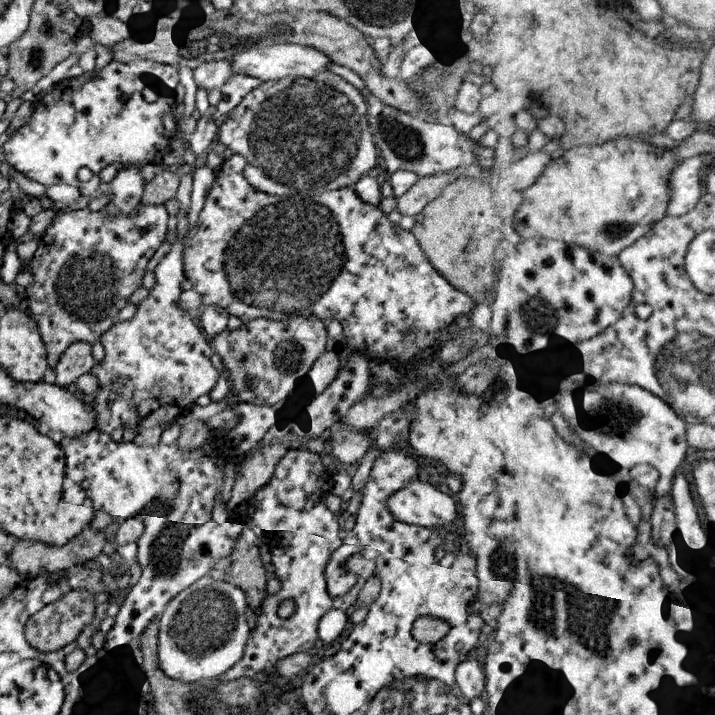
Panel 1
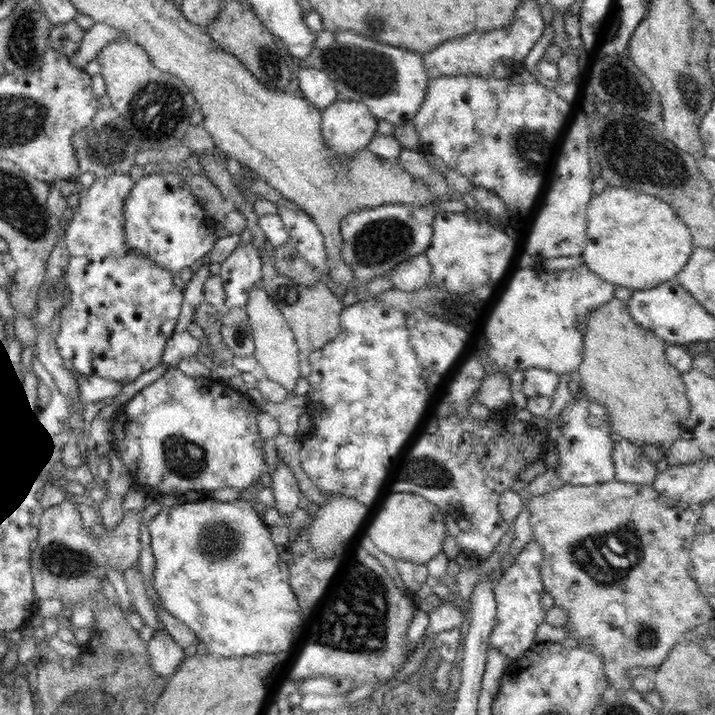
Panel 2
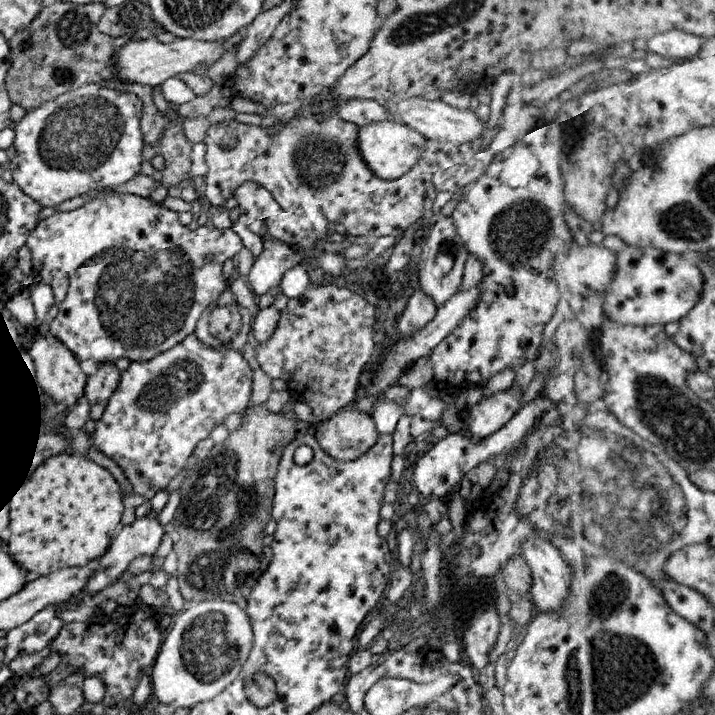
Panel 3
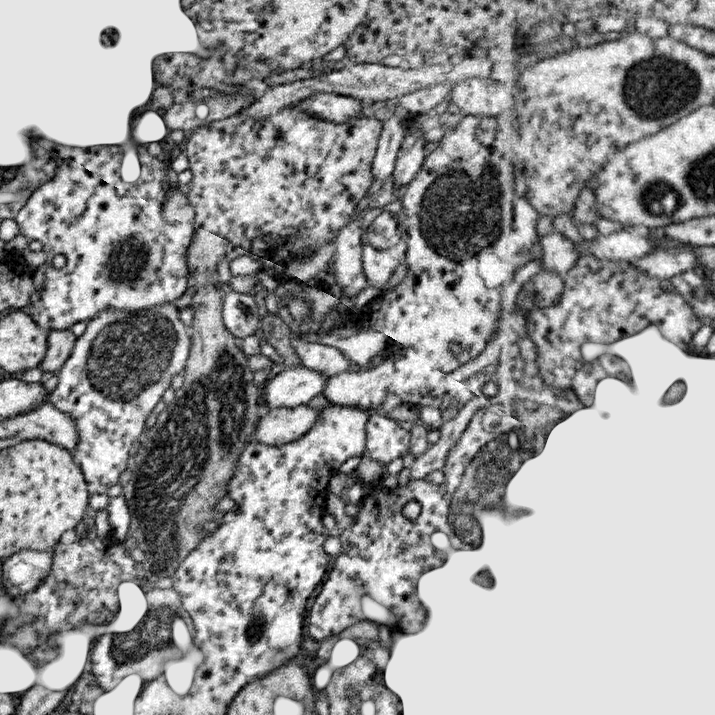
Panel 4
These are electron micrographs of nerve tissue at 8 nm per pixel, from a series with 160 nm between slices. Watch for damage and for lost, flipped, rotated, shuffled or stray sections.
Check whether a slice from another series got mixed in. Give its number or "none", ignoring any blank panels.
2

